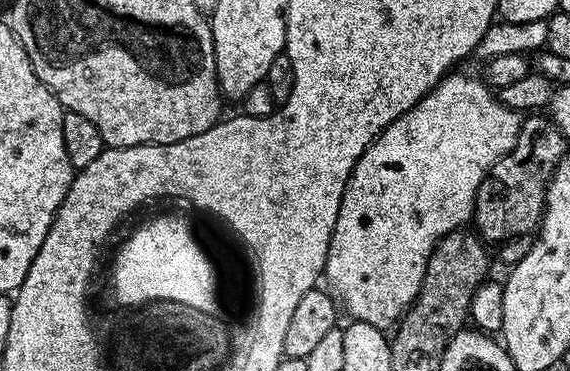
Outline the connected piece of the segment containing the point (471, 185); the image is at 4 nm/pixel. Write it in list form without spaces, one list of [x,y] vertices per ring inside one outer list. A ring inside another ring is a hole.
[[[452,72],[439,81],[434,88],[428,92],[419,103],[409,112],[405,112],[393,124],[389,124],[365,148],[365,152],[357,160],[353,172],[347,181],[345,192],[341,196],[341,208],[337,212],[337,224],[333,228],[331,243],[327,246],[327,265],[325,267],[325,282],[329,287],[330,293],[337,299],[338,305],[343,306],[352,315],[350,316],[356,322],[373,324],[373,328],[384,332],[390,331],[398,323],[399,319],[406,314],[415,297],[419,294],[419,289],[423,283],[423,277],[427,271],[427,260],[435,252],[435,246],[447,234],[454,230],[466,227],[472,221],[475,213],[475,197],[481,188],[483,178],[491,170],[492,164],[501,160],[515,146],[515,141],[519,135],[521,118],[514,110],[503,105],[498,97],[493,93],[492,87],[488,86],[482,77],[470,78],[467,74]]]

